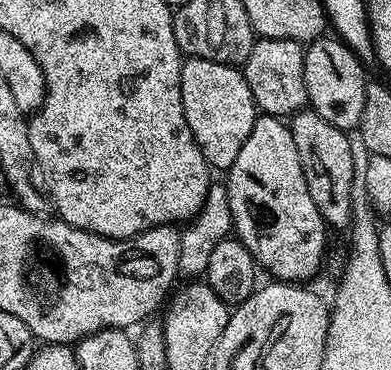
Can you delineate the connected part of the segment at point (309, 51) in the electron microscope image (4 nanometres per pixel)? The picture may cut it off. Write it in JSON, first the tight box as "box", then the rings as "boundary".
{"box":[303,37,366,133],"boundary":[[[318,37],[305,47],[303,61],[303,81],[307,85],[308,106],[323,121],[331,121],[343,132],[349,133],[360,128],[363,117],[363,101],[365,100],[366,68],[348,45],[337,37],[325,39]]]}

